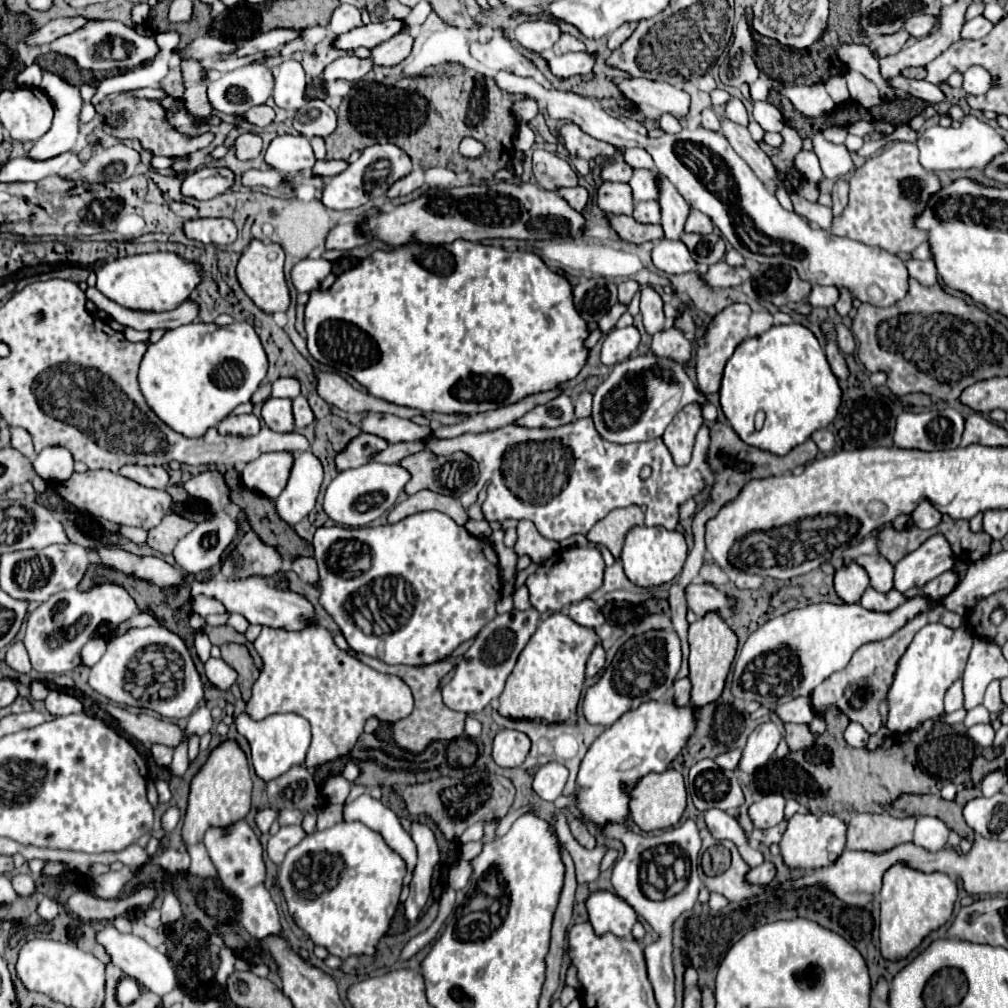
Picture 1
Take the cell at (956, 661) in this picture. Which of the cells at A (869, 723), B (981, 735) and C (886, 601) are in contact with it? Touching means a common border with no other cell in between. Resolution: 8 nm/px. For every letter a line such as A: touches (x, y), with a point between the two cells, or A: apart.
A: touches (908, 645)
B: apart
C: apart

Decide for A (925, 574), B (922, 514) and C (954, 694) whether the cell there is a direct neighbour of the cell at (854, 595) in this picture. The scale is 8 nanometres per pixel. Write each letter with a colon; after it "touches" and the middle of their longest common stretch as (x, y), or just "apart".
A: apart
B: apart
C: apart

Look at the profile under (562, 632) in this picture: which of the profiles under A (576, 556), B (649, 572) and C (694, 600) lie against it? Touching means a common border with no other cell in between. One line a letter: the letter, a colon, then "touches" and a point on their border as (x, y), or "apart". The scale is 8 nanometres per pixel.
A: touches (555, 612)
B: apart
C: apart

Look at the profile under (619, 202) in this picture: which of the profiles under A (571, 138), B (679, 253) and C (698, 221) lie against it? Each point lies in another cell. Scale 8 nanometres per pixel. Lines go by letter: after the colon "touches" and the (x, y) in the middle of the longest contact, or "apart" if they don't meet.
A: apart
B: apart
C: apart

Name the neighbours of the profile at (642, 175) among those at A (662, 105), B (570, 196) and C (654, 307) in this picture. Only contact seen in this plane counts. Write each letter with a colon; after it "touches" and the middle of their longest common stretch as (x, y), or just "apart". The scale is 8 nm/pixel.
A: apart
B: apart
C: apart

